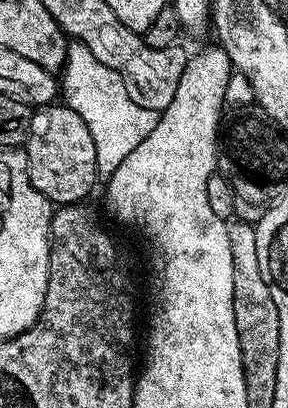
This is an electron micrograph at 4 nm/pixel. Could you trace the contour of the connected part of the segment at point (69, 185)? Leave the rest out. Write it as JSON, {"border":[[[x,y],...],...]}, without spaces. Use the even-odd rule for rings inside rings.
{"border":[[[63,103],[41,105],[32,114],[28,139],[22,146],[22,152],[28,156],[28,174],[30,183],[47,201],[57,206],[74,205],[85,200],[84,196],[96,185],[96,156],[94,155],[94,138],[90,136],[90,127],[82,123],[82,115],[75,113]]]}

